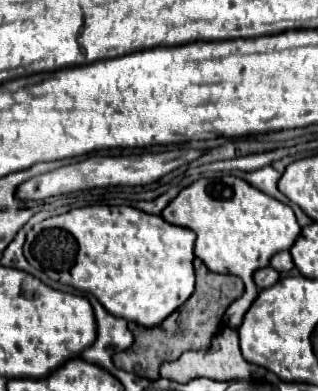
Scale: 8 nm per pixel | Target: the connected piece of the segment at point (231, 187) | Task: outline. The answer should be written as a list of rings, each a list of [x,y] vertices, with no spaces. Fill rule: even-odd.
[[[233,175],[199,179],[191,183],[189,187],[181,189],[181,193],[163,209],[161,217],[171,225],[183,225],[197,233],[195,255],[211,271],[231,273],[243,279],[245,293],[225,313],[227,325],[235,329],[259,293],[259,289],[253,285],[253,273],[267,267],[271,255],[289,249],[301,231],[289,205],[255,191],[255,187],[251,187],[247,181]]]

